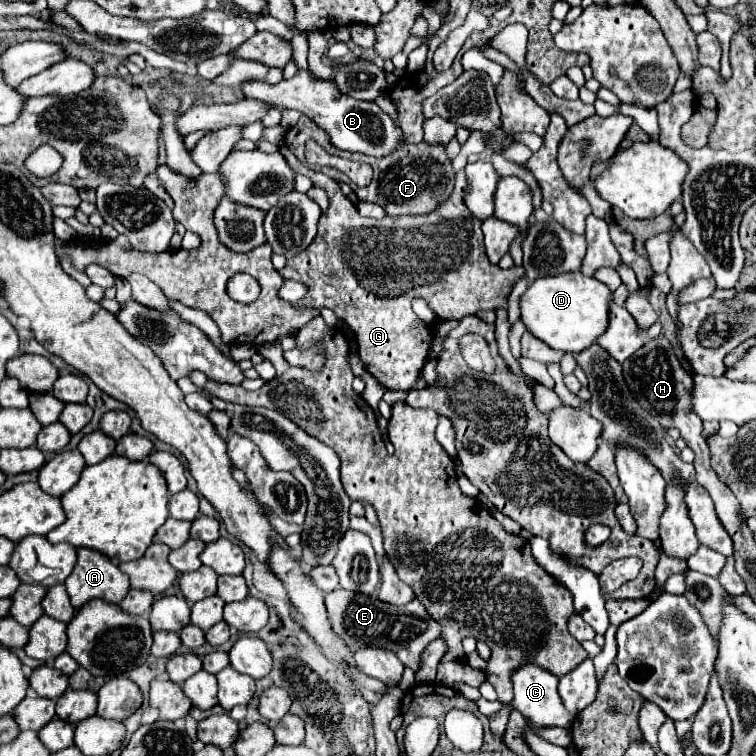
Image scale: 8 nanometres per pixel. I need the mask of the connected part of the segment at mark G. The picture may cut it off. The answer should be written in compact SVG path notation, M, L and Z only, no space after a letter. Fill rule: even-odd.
M282 146L282 154L286 156L290 168L298 174L304 174L312 180L314 186L320 186L326 190L330 198L330 208L322 214L318 224L318 234L314 242L294 258L288 260L286 268L280 270L284 278L304 282L308 286L308 294L304 300L296 302L296 306L308 306L308 308L330 308L336 312L340 320L344 320L354 332L358 342L358 352L368 368L368 372L378 378L378 382L388 390L412 390L418 372L422 372L424 364L428 362L432 336L430 326L414 316L412 310L412 298L414 294L422 294L422 298L430 304L430 308L436 312L438 318L464 318L468 314L476 314L478 310L494 310L506 306L506 296L512 292L514 284L522 278L524 268L512 266L508 270L500 268L498 264L490 264L484 252L482 242L482 222L466 208L464 194L468 188L466 172L456 172L456 186L446 204L436 208L434 212L426 216L398 216L390 218L384 216L382 220L364 218L358 214L358 208L342 194L336 180L322 172L314 172L306 168L286 146ZM376 292L394 292L394 298L380 298Z

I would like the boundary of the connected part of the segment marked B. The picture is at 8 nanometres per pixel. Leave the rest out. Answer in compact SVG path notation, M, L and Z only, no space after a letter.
M298 70L294 78L282 80L278 84L266 84L264 80L246 80L246 84L242 84L242 94L246 98L272 102L280 110L294 109L306 114L328 132L330 142L340 150L384 156L394 152L396 144L402 140L402 130L392 124L392 118L376 102L364 102L342 94L334 80L316 80L308 70Z

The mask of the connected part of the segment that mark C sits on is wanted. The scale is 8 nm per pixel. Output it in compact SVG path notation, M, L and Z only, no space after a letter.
M526 666L520 668L518 672L514 672L512 676L514 682L514 700L510 702L512 710L518 710L526 722L536 724L538 728L552 728L552 726L562 726L562 728L570 728L574 716L570 716L570 712L566 712L561 697L558 696L558 678L542 668L534 668L534 666Z

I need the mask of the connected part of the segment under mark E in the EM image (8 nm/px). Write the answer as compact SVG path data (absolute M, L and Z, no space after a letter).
M338 588L326 594L326 610L334 634L344 640L350 652L358 652L360 648L368 648L368 646L384 648L398 654L402 664L412 670L418 668L418 658L422 654L422 648L426 648L426 644L430 644L440 636L438 624L430 620L428 612L422 608L418 600L412 600L404 606L394 606L378 600L376 596L366 596Z

